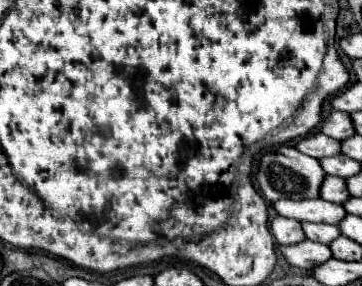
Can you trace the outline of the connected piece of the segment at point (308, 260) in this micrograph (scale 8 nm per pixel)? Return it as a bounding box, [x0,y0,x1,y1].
[281,240,333,270]

